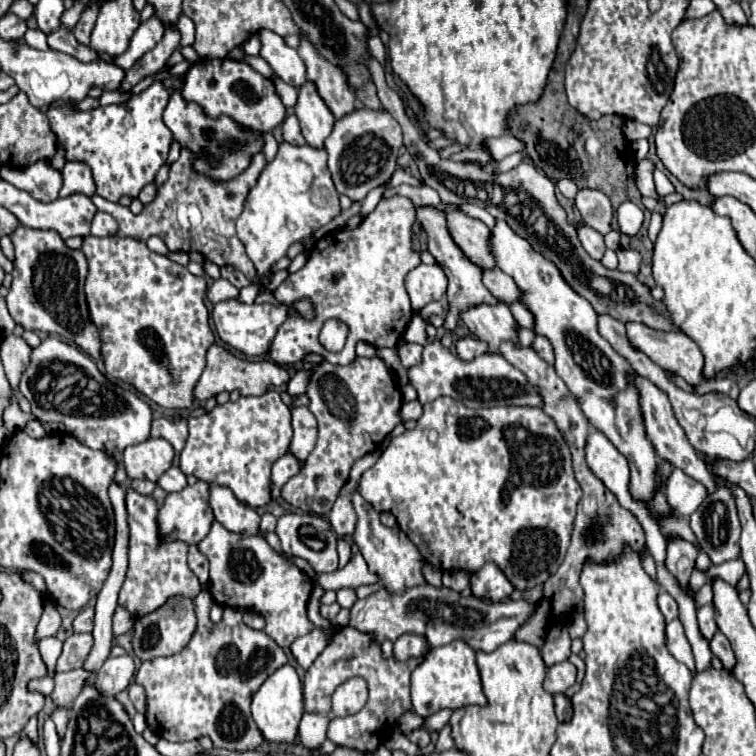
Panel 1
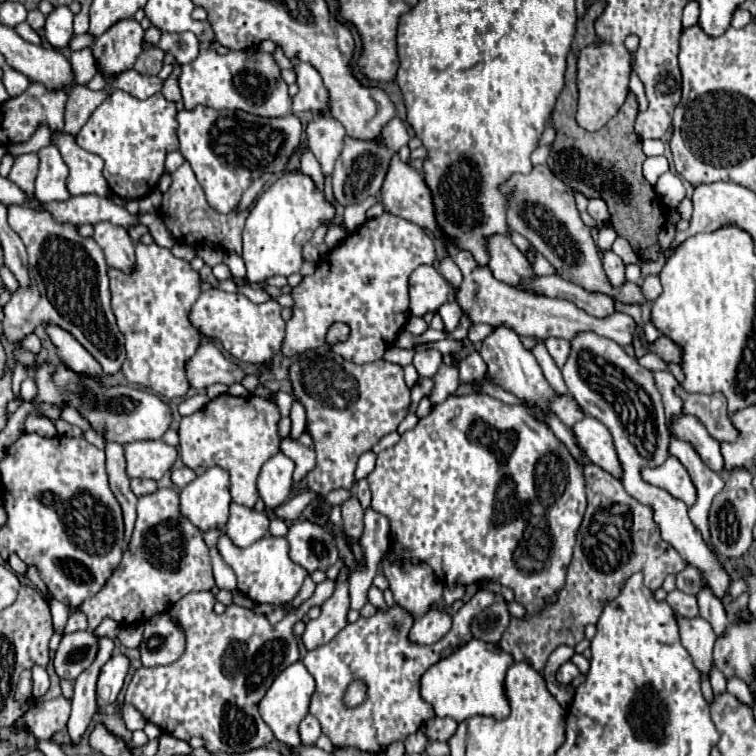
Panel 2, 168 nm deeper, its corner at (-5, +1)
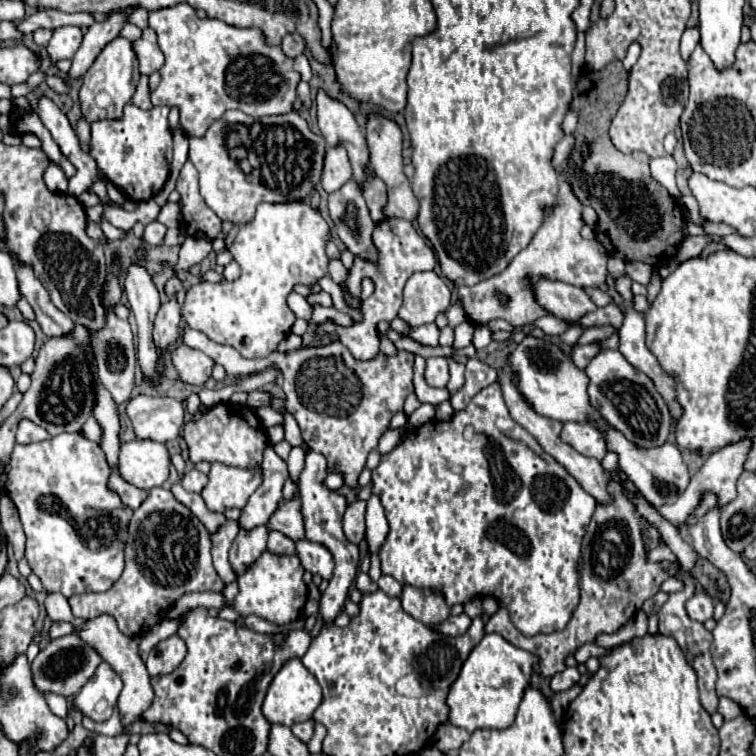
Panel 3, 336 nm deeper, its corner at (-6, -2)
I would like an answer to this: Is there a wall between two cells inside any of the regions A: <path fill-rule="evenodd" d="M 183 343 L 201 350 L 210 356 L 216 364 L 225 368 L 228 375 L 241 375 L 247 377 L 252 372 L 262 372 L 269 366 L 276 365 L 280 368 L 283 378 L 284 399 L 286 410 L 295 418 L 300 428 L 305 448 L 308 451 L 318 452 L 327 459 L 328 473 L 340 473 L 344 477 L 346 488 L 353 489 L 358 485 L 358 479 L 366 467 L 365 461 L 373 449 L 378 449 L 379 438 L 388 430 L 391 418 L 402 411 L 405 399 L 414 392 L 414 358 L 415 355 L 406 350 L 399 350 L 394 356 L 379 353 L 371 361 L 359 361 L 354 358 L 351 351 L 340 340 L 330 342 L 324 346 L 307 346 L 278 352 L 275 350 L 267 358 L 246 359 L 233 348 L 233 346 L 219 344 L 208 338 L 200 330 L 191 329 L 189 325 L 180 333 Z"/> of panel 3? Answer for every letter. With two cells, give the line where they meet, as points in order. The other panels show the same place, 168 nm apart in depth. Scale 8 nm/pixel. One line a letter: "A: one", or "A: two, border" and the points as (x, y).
A: one

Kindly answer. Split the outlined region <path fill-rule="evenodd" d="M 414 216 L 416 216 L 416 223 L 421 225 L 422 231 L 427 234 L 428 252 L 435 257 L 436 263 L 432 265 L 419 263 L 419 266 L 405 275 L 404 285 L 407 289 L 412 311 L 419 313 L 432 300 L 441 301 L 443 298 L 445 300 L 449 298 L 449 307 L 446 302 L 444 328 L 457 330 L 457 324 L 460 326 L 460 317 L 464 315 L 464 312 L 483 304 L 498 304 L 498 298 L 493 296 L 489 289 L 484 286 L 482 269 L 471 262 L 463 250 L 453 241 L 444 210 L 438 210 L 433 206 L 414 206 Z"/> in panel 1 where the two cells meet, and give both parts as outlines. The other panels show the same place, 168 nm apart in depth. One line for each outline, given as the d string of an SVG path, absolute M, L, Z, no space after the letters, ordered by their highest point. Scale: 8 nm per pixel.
M414 206L414 216L416 216L416 223L421 225L422 231L427 234L429 240L428 252L435 257L436 264L441 266L448 281L445 300L449 298L449 307L446 302L444 328L457 330L457 324L460 326L460 317L464 315L464 312L469 311L471 308L480 307L483 304L498 304L498 298L493 296L489 289L484 286L482 269L476 266L474 262L471 262L466 254L463 253L463 250L453 241L444 210L438 210L433 206Z
M419 263L405 275L404 285L412 311L419 313L432 300L441 301L445 298L448 281L439 264Z

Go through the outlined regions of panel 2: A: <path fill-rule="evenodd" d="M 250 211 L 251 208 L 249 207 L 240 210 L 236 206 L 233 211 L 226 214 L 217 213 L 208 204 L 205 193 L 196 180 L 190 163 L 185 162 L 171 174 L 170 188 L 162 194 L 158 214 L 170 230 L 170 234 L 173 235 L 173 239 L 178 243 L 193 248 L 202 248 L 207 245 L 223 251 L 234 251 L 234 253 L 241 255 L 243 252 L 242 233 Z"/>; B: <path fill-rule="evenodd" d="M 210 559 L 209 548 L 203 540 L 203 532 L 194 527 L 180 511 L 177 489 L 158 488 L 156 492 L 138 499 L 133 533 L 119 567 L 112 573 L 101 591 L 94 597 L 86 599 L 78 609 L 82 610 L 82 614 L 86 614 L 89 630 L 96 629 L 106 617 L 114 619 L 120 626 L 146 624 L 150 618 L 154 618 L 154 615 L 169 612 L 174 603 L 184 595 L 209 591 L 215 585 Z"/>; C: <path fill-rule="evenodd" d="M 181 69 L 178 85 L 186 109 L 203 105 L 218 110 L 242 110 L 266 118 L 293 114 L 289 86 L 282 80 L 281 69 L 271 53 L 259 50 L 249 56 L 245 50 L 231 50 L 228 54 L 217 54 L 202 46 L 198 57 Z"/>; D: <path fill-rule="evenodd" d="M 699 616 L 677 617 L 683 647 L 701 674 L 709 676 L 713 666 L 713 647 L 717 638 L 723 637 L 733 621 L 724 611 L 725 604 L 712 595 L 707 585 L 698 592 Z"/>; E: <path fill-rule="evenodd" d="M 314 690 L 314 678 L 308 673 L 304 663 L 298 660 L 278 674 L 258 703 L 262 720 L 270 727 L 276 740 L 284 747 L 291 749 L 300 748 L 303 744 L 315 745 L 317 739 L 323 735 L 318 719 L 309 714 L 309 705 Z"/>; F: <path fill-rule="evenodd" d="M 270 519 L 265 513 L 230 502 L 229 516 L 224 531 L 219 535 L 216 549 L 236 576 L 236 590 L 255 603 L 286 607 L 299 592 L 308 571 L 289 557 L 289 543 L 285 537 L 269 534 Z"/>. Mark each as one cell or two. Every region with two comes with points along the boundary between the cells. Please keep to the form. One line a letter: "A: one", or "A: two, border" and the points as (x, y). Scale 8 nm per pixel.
A: one
B: one
C: one
D: two, border (698, 616), (702, 616), (709, 623), (717, 637)
E: two, border (308, 714), (299, 722), (298, 726), (298, 738), (303, 743)
F: two, border (224, 531), (236, 545), (242, 547), (247, 546), (262, 536), (269, 535)

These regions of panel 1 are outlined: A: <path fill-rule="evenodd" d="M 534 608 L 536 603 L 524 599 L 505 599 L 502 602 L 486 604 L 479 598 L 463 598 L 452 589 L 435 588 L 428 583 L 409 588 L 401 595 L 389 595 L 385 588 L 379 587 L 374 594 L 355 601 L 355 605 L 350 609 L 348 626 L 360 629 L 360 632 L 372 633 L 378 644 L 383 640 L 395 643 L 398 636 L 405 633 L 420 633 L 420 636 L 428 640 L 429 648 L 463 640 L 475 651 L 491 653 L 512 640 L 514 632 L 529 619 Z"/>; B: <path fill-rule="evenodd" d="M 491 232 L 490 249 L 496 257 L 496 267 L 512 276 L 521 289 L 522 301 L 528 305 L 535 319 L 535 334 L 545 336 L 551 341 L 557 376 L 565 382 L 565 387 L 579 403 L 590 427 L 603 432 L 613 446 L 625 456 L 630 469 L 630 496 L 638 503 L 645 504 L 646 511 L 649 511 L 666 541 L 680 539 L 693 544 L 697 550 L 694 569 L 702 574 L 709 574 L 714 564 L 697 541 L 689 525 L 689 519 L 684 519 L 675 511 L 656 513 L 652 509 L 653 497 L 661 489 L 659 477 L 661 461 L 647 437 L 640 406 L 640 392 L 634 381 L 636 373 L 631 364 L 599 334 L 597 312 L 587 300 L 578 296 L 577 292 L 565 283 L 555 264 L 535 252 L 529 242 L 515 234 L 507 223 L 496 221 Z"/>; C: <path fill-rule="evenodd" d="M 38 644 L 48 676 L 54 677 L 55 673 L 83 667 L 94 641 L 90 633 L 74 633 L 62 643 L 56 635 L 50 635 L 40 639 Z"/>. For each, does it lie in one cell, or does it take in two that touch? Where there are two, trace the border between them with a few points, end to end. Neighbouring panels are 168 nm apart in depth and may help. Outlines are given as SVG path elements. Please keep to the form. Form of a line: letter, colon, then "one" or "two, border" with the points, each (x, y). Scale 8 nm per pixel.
A: one
B: one
C: two, border (62, 643), (61, 651), (55, 663), (56, 672)

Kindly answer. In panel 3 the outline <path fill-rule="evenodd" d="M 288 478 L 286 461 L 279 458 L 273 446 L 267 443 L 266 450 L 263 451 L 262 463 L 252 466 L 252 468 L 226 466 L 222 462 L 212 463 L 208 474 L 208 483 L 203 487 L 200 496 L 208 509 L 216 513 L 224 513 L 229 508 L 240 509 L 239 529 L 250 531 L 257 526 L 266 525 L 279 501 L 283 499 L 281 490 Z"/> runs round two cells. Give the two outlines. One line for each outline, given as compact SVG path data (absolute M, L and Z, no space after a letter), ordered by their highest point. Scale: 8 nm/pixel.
M267 443L260 463L263 471L261 486L251 494L247 504L240 508L239 529L250 531L257 526L266 525L275 512L279 501L283 499L281 490L289 478L286 461L279 458L273 446Z
M215 462L211 465L208 483L200 496L208 509L224 513L229 508L243 508L262 482L263 471L260 465L236 468Z

